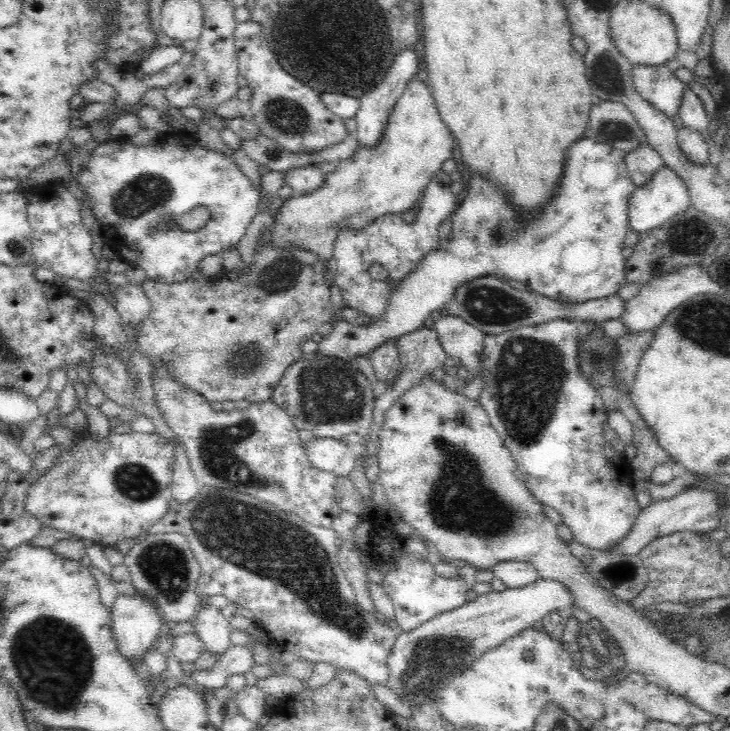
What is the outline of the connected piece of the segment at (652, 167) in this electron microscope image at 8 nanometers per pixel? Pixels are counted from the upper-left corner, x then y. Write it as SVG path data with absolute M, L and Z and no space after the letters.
M640 144L624 154L624 162L634 184L642 186L660 168L664 167L661 154L648 144Z

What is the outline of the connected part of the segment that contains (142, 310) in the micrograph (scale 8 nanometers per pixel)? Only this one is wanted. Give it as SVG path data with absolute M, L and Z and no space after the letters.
M136 283L119 286L112 295L116 297L115 310L125 325L142 323L152 311L150 300Z

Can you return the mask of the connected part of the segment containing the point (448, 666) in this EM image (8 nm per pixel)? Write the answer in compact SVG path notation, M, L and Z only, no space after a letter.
M542 577L520 588L506 587L499 592L491 590L478 595L474 601L466 601L464 606L443 612L410 632L402 631L396 635L396 642L386 660L386 686L412 706L433 703L437 692L452 676L470 668L472 662L485 652L500 646L518 632L532 628L552 611L566 614L572 605L572 593L561 581Z

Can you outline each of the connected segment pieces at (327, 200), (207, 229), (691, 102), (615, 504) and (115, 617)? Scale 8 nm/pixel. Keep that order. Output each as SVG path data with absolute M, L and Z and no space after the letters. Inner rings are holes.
M417 75L410 80L402 96L397 100L394 108L392 108L390 116L388 117L388 124L382 133L381 139L378 141L376 147L362 147L358 144L355 152L349 158L344 158L340 160L337 164L337 167L334 169L334 172L325 174L323 176L322 186L319 186L317 189L314 189L312 192L306 194L292 194L286 201L282 203L282 206L279 208L279 211L273 216L273 223L270 225L270 239L274 243L274 247L278 248L287 248L287 247L298 247L306 251L310 251L320 257L320 261L324 265L327 265L330 259L332 259L334 251L334 242L339 234L339 229L364 229L365 225L376 218L384 214L396 214L399 215L405 211L411 211L414 202L418 200L418 196L423 193L423 190L426 188L426 185L431 181L431 178L441 170L441 166L444 161L452 157L453 150L457 150L457 140L454 138L454 135L451 133L451 130L444 124L444 121L441 119L440 113L438 112L436 103L432 98L431 86L426 85L420 81Z
M111 139L96 146L91 152L77 180L93 202L95 218L104 226L106 244L117 252L119 258L142 268L149 280L167 284L190 279L206 256L220 254L229 247L237 246L260 204L260 191L234 160L224 153L198 144L190 148L188 144L166 140L138 145L128 140ZM196 206L208 208L211 216L199 230L185 232L180 228L165 228L162 220L166 216L180 216Z
M688 83L684 86L684 94L680 98L680 108L678 108L678 116L682 119L682 124L686 128L693 128L703 134L705 142L708 142L710 131L711 117L706 113L704 103L700 100L700 97L692 92Z
M556 318L542 324L521 326L500 334L487 333L483 338L483 390L479 403L511 452L524 482L542 504L552 506L572 531L573 540L591 549L608 551L620 544L631 531L642 508L634 492L630 465L621 459L602 435L608 409L592 384L582 376L578 365L578 342L583 325Z
M120 593L110 611L112 638L116 641L120 654L130 663L142 659L148 650L156 647L164 618L160 616L157 606L147 596L139 593L130 596Z

